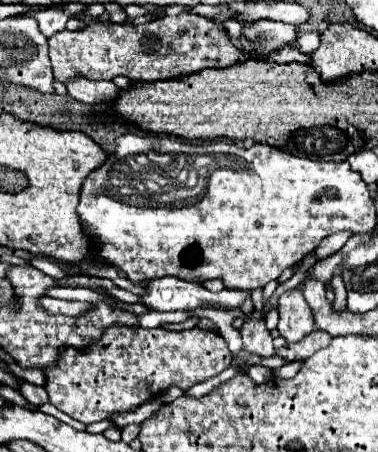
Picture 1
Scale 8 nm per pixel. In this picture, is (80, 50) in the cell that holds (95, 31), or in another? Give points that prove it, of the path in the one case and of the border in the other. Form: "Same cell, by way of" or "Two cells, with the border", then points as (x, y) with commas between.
Same cell, by way of (92, 45)

